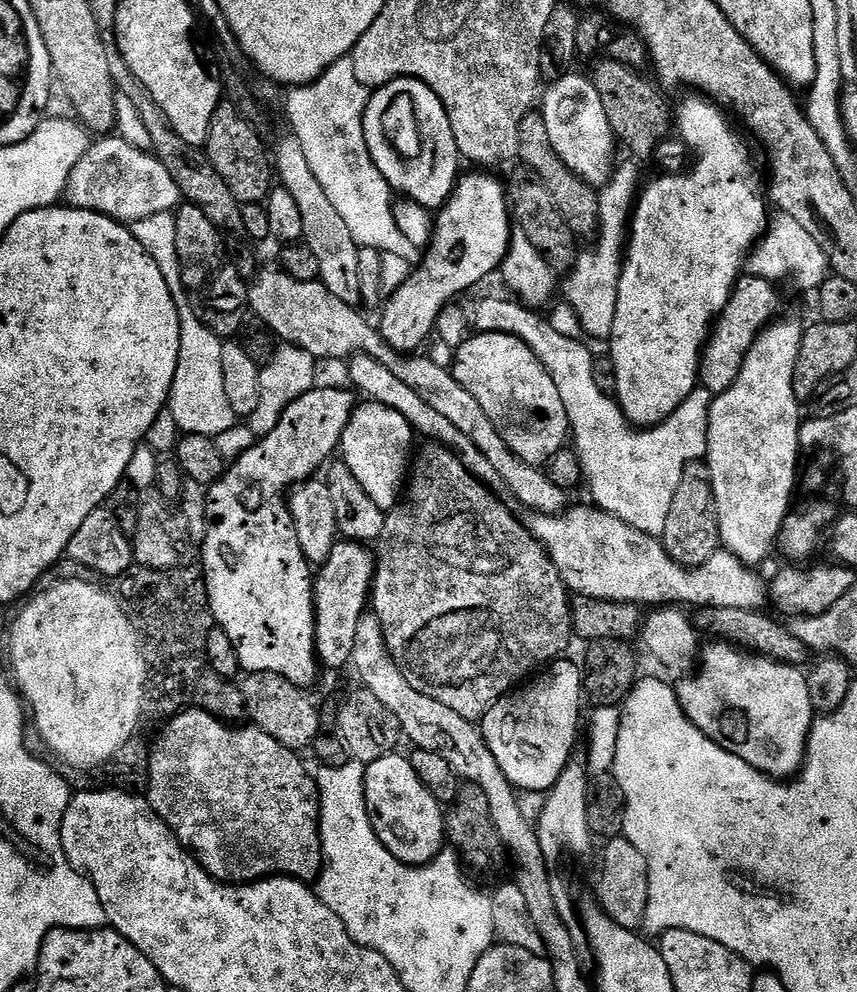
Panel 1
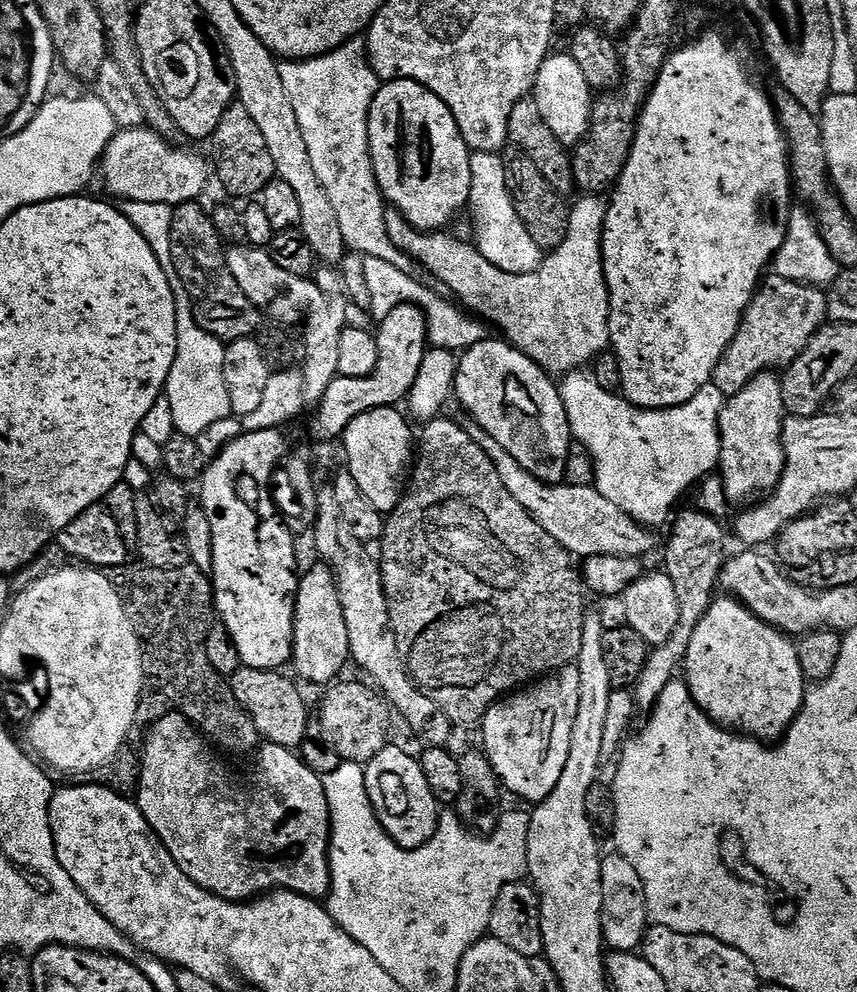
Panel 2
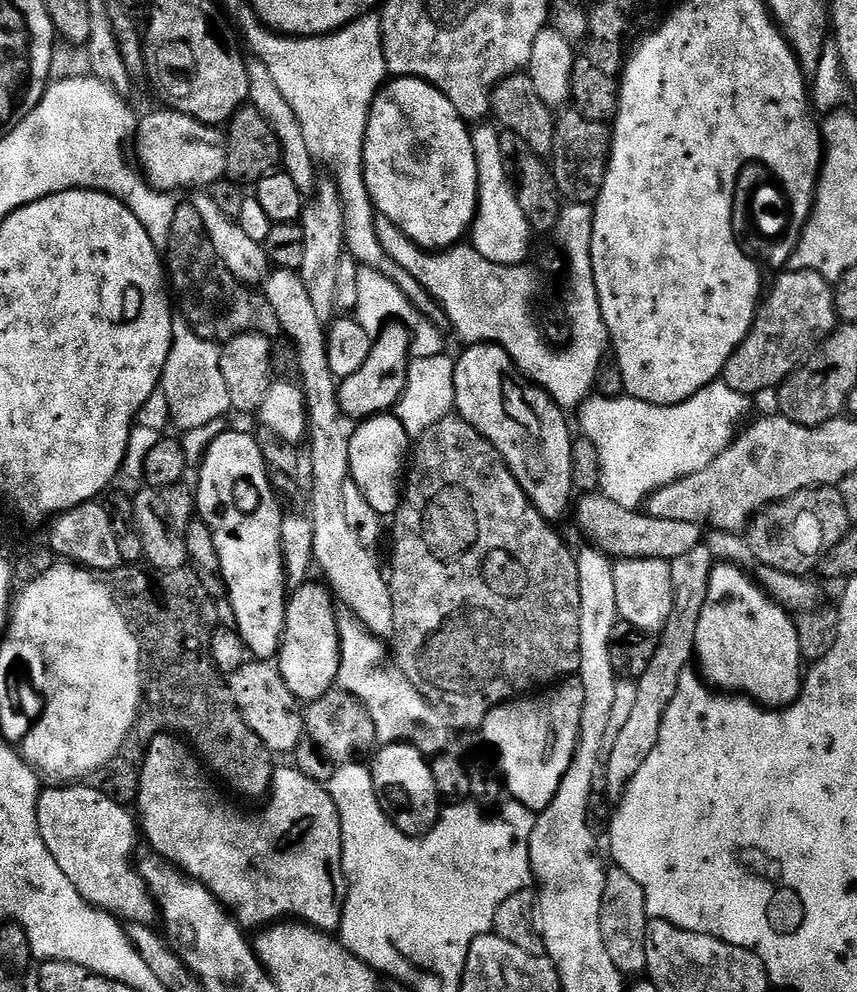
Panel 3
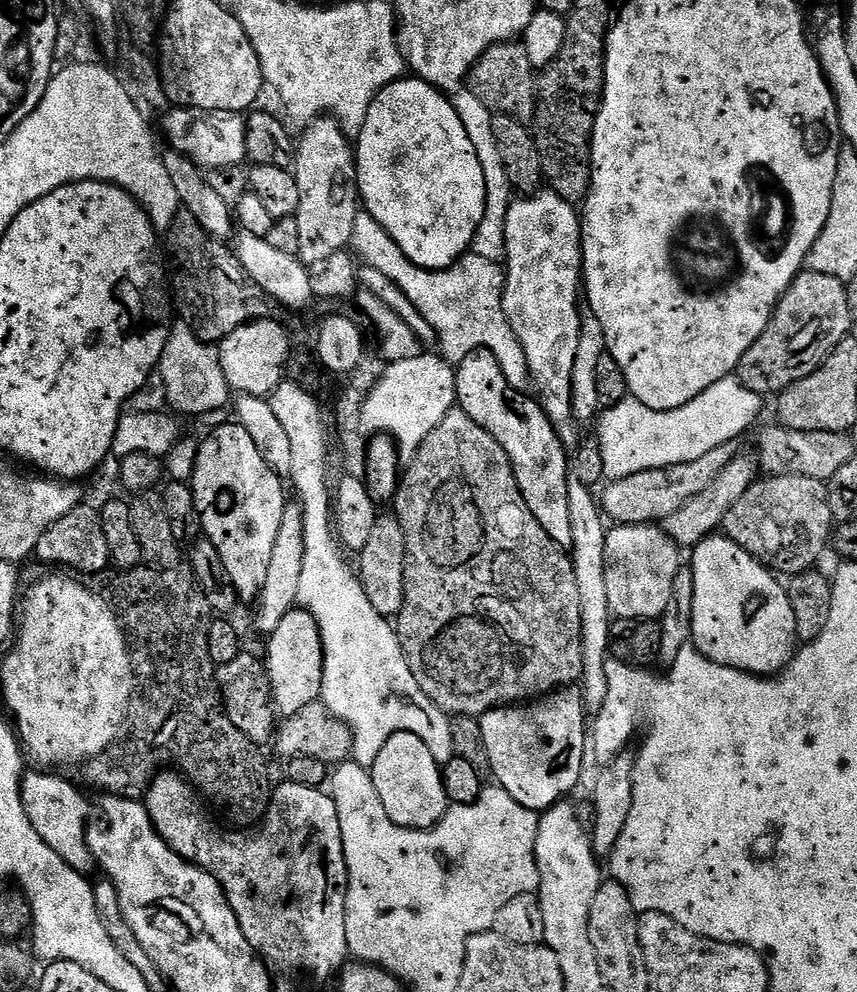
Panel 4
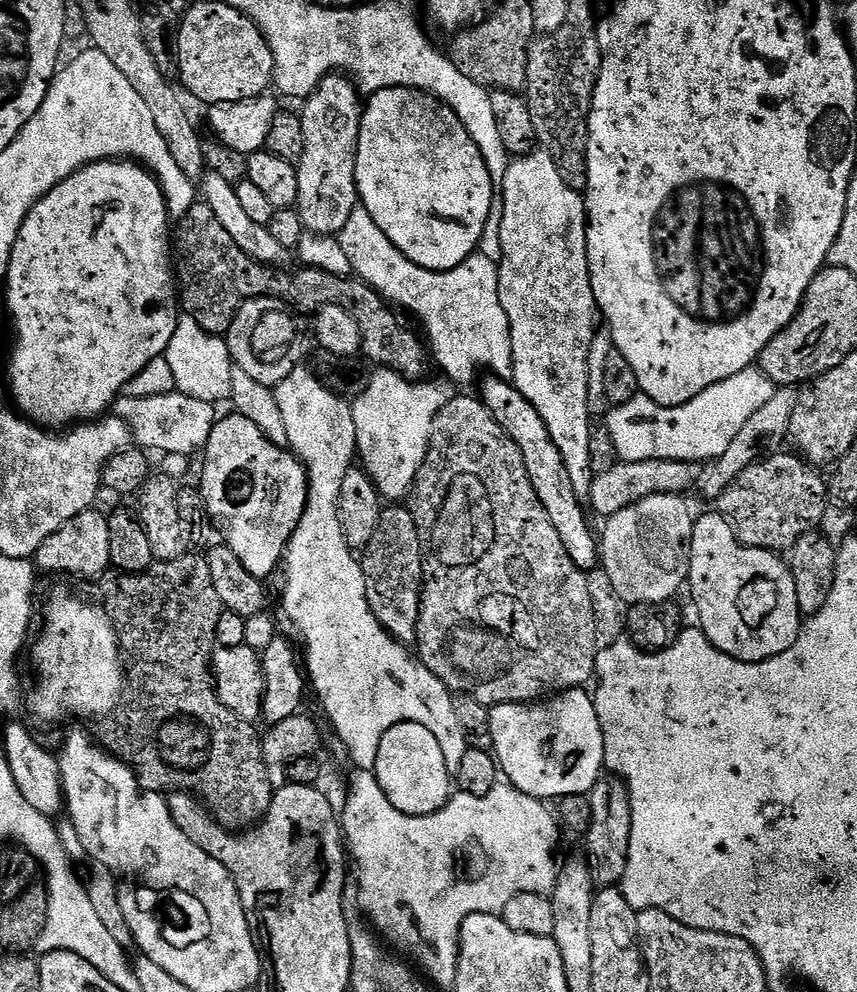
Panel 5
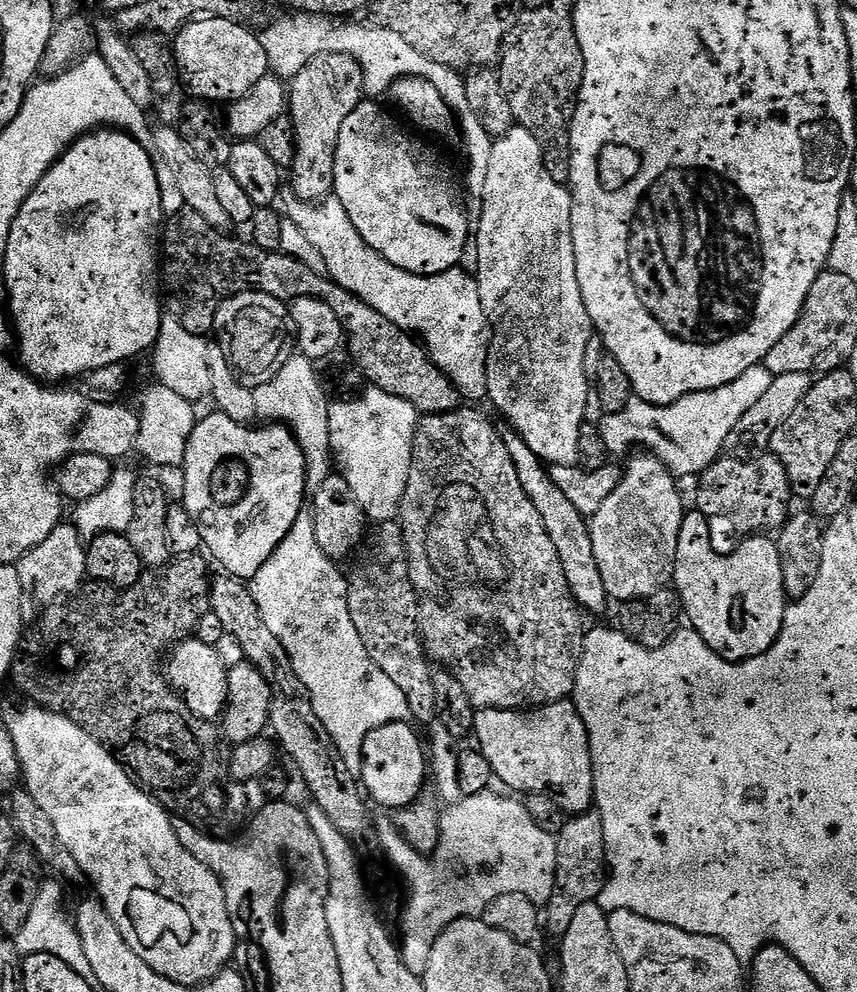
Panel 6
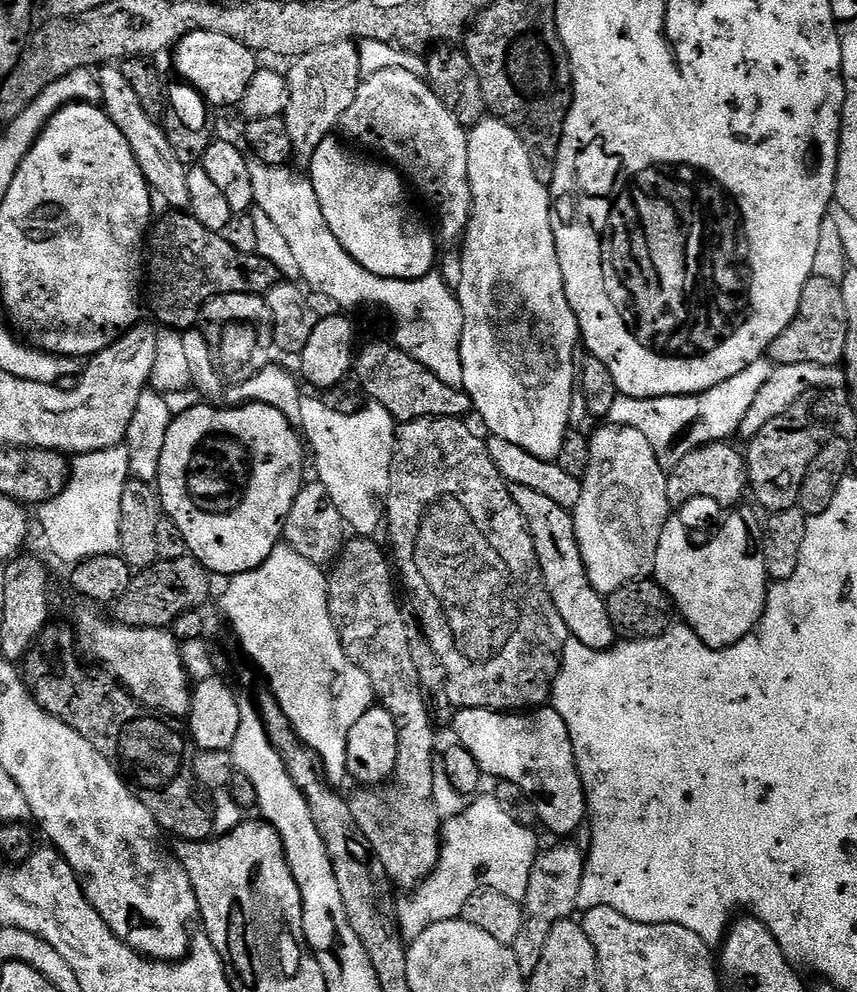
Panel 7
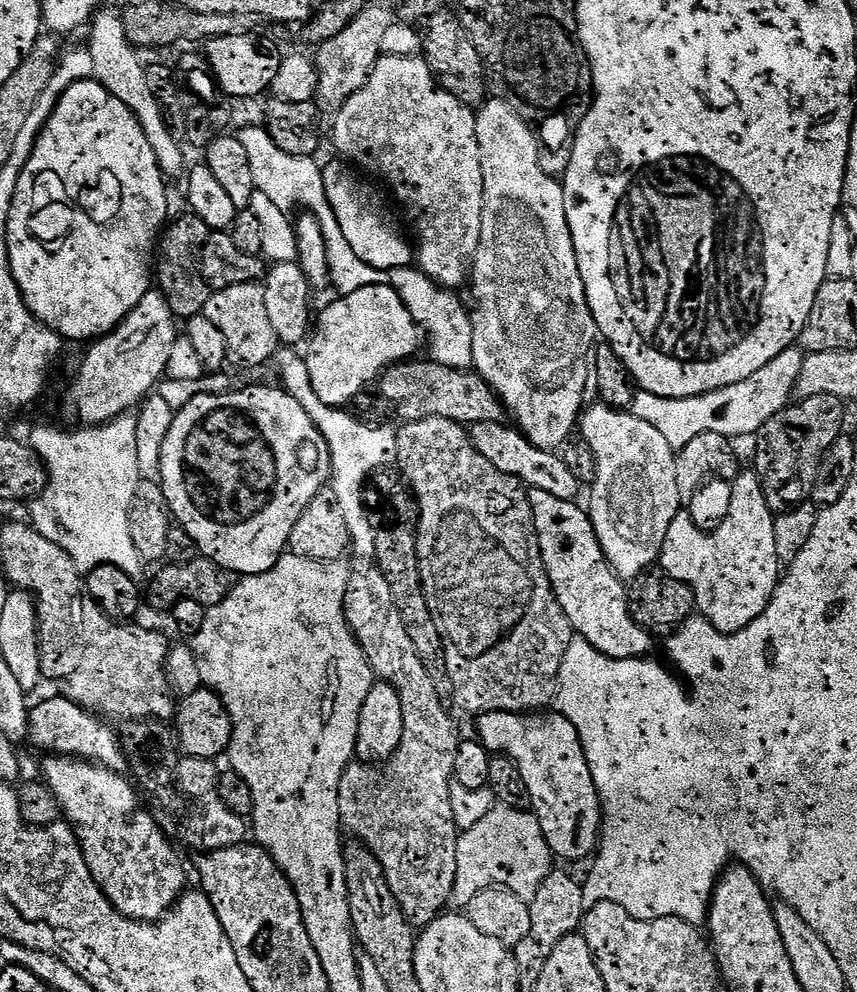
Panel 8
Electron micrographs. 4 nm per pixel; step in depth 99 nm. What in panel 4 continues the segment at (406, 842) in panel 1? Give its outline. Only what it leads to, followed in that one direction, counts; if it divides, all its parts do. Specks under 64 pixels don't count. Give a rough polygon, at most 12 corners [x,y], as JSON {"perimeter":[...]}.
{"perimeter":[[395,733],[371,766],[386,814],[432,828],[450,807],[441,765]]}

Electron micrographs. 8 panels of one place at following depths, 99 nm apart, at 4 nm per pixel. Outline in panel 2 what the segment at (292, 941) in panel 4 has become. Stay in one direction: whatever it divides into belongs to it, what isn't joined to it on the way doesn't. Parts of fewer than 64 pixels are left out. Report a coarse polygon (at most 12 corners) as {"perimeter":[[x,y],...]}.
{"perimeter":[[201,729],[144,738],[134,803],[224,900],[323,901],[323,779],[265,743],[230,776]]}

